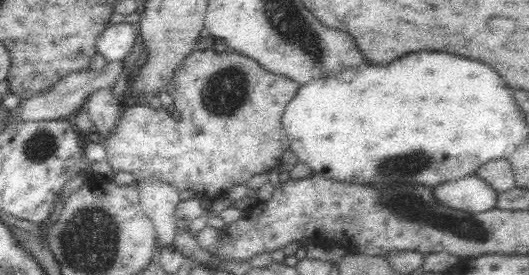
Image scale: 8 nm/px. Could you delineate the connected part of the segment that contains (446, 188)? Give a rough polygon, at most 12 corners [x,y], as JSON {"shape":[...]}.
{"shape":[[475,174],[431,188],[438,206],[494,208],[497,191]]}

